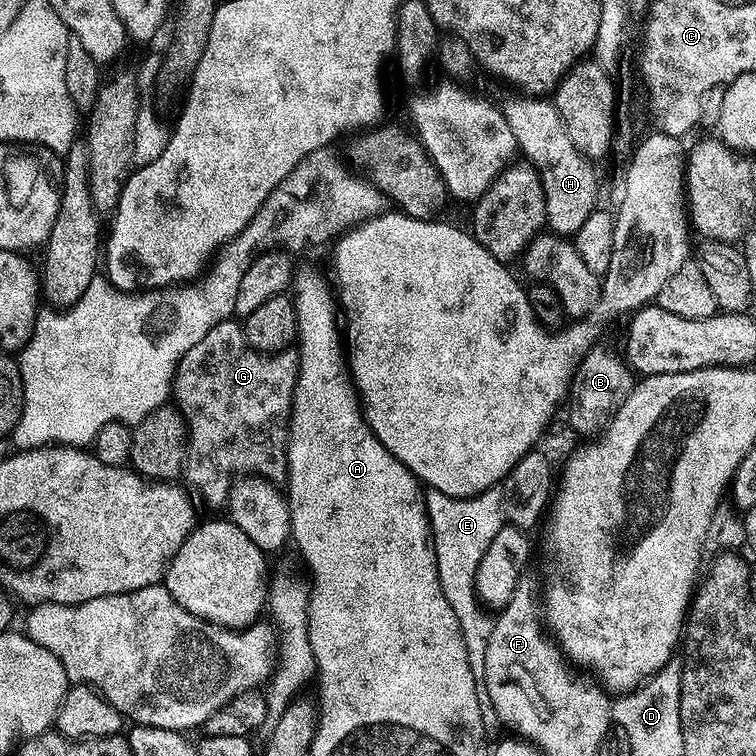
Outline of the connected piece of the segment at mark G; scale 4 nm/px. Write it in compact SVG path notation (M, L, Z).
M235 319L218 322L218 326L214 326L214 330L209 330L206 338L201 338L196 345L190 346L190 350L186 350L186 354L182 354L182 358L176 367L176 376L172 380L172 396L174 397L175 407L179 408L180 413L184 415L184 423L188 426L188 453L184 459L182 476L183 479L188 479L189 485L187 484L187 487L197 497L200 495L210 507L216 508L219 504L221 507L227 501L228 492L232 489L234 477L237 474L255 474L273 482L280 482L285 479L288 470L288 454L286 451L286 445L288 443L288 420L292 417L292 395L294 394L294 386L296 385L299 369L299 351L289 350L271 354L256 352L246 342L244 329Z

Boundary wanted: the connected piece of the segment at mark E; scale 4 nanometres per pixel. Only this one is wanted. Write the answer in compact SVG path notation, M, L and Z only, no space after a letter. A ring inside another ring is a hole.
M487 488L477 496L465 497L428 490L425 491L424 501L428 525L432 528L432 545L442 594L446 602L450 602L450 610L454 610L454 618L458 618L458 630L462 630L462 642L466 642L466 662L470 662L470 671L474 673L474 694L478 697L478 710L482 710L482 730L489 741L496 742L501 739L502 725L498 714L494 714L494 702L490 702L484 681L486 646L490 646L493 617L476 598L476 570L482 554L486 554L486 546L494 542L494 534L498 534L498 530L506 524L500 488Z

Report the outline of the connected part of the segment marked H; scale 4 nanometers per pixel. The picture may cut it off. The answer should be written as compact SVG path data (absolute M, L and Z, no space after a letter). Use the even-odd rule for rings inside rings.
M544 98L520 99L524 100L512 100L503 105L502 111L516 139L517 149L522 156L524 152L523 159L540 173L547 227L561 238L575 237L582 222L598 208L596 195L600 192L600 184L592 169L595 168L593 161L574 150L574 142L570 142L570 134L566 134L566 126L562 126L555 103Z

